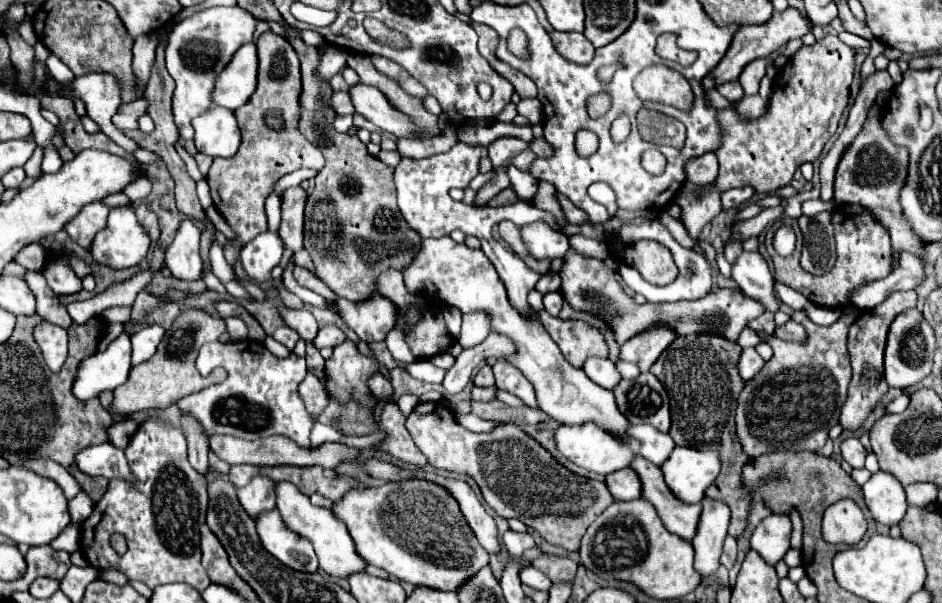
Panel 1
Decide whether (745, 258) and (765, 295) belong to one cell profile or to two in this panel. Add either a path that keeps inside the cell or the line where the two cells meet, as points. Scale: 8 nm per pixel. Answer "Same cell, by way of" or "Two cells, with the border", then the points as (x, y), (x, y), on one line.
Same cell, by way of (746, 268), (769, 288)

